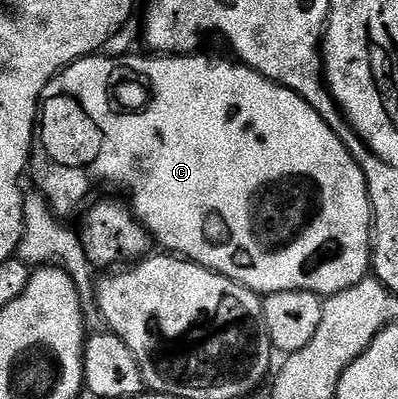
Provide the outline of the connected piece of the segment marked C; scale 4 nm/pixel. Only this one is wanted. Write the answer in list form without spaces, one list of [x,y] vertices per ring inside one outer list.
[[[90,57],[75,61],[61,70],[61,74],[45,87],[43,105],[37,108],[35,124],[35,154],[31,159],[32,170],[37,170],[36,190],[44,195],[54,212],[73,211],[85,195],[93,191],[100,179],[109,179],[113,187],[125,187],[133,195],[131,210],[146,228],[154,244],[162,243],[166,252],[190,263],[197,263],[220,275],[228,275],[231,281],[244,283],[247,289],[262,296],[284,291],[310,291],[322,297],[351,289],[371,271],[371,255],[367,250],[367,229],[373,225],[373,210],[365,193],[365,178],[357,170],[357,164],[349,157],[349,150],[326,128],[323,117],[296,98],[278,83],[271,83],[244,65],[229,67],[225,59],[201,59],[205,57],[149,57],[133,59],[122,57]]]

